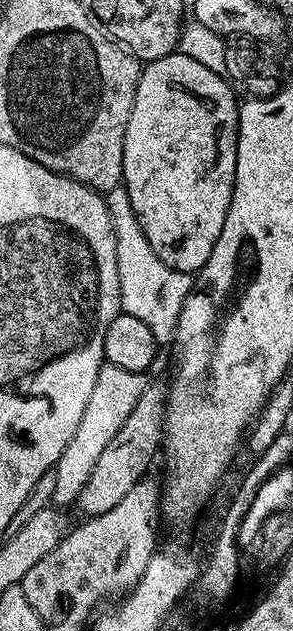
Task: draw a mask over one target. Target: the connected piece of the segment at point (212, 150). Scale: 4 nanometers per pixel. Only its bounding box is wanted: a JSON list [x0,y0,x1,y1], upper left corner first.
[122,53,240,273]

